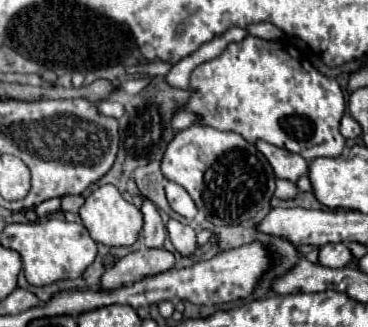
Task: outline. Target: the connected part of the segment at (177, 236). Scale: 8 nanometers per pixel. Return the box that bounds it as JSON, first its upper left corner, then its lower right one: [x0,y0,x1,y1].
[168,219,196,257]

